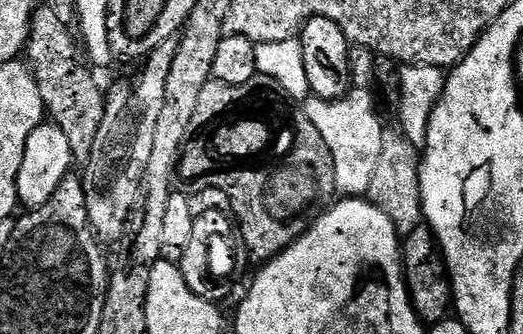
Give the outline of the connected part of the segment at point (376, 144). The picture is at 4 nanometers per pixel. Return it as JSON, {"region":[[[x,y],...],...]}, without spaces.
{"region":[[[353,88],[345,97],[334,102],[312,96],[306,98],[303,109],[307,120],[319,128],[319,136],[323,136],[323,140],[327,140],[327,148],[331,148],[337,194],[368,195],[371,175],[375,172],[375,164],[379,164],[379,152],[383,152],[383,140],[387,137],[387,130],[381,127],[382,119],[375,109],[374,95],[368,90]]]}

